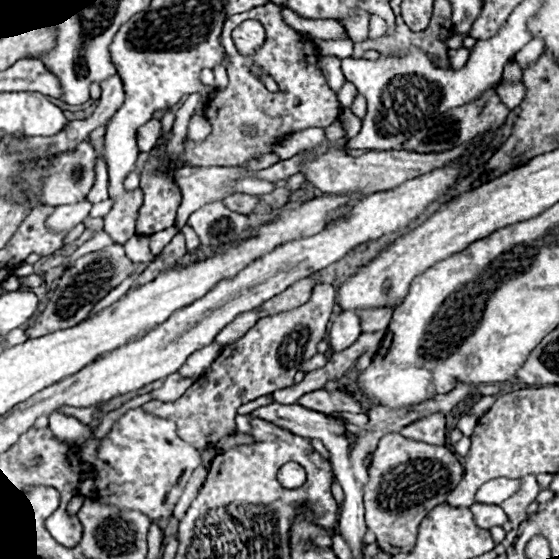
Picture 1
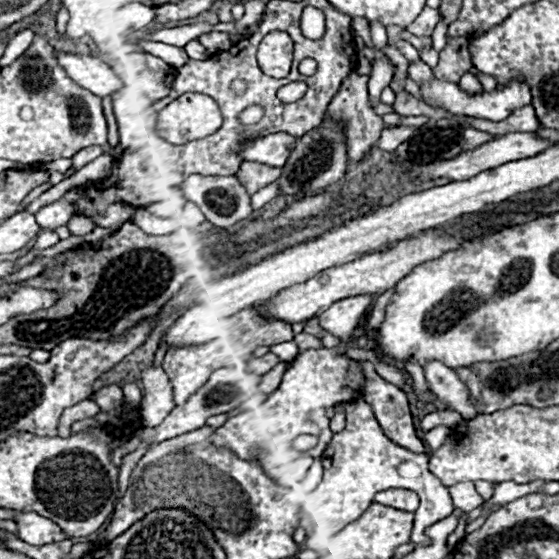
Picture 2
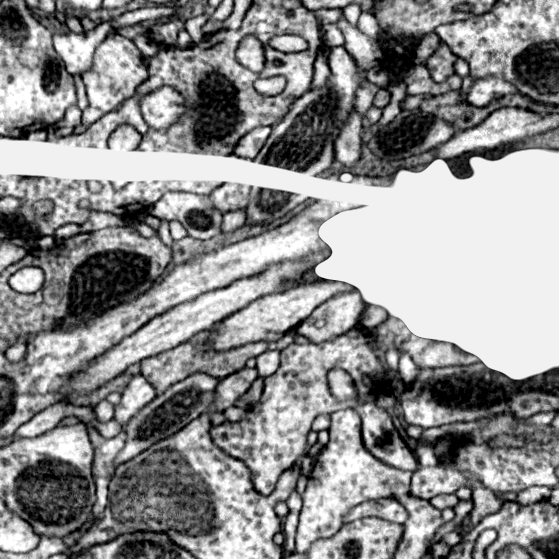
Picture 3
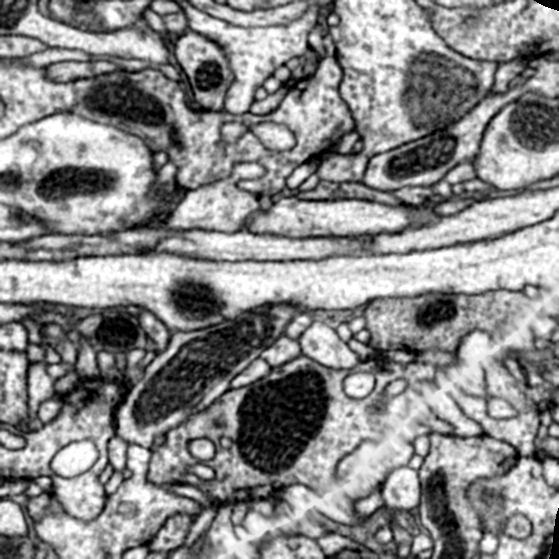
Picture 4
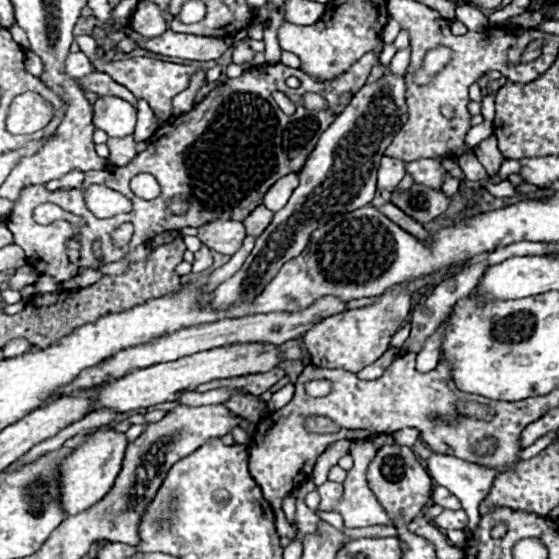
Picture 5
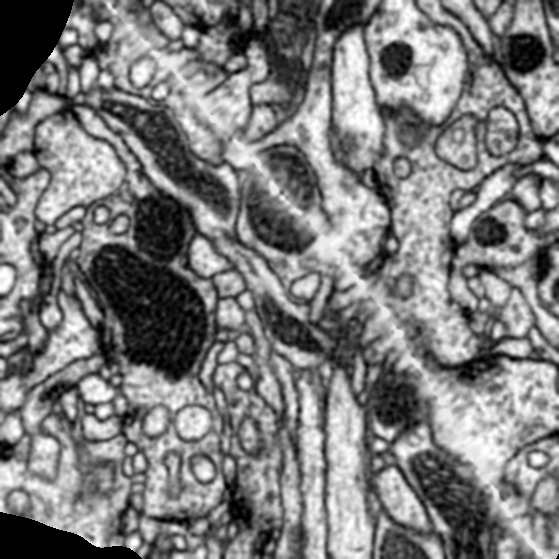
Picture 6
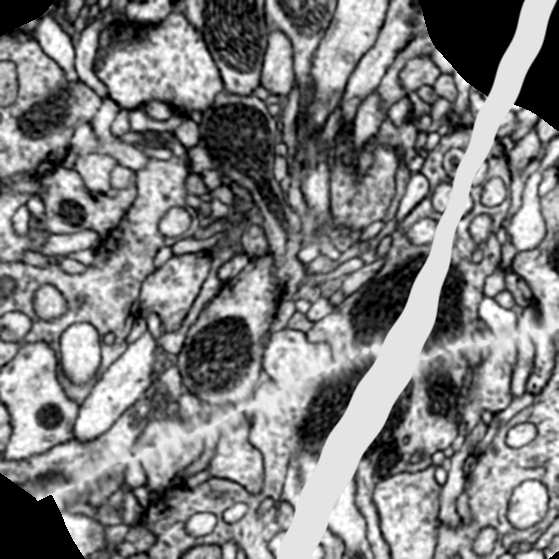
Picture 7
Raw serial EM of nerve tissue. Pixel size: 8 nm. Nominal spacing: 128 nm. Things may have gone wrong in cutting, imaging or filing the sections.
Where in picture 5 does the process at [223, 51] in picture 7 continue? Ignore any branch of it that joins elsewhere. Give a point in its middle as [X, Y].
[116, 519]

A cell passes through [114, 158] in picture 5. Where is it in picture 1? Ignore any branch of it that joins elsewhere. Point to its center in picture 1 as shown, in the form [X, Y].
[159, 54]

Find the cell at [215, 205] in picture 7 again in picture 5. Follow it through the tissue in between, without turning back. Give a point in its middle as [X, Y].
[256, 384]

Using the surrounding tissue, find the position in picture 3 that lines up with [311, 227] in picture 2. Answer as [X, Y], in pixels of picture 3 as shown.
[291, 236]

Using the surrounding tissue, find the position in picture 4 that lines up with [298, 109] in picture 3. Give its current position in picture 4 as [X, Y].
[196, 399]

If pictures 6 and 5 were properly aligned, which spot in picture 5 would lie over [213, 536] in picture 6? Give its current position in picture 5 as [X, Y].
[18, 292]

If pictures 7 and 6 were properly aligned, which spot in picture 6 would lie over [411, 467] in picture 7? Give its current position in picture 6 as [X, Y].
[104, 202]

